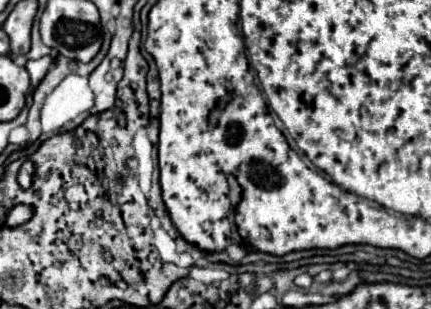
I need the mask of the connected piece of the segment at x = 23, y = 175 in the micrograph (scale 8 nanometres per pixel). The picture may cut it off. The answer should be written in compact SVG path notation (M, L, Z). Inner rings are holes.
M31 160L23 162L23 166L21 166L21 170L19 170L19 184L21 184L21 188L29 188L29 186L31 186L33 172L35 172L33 162L31 162Z

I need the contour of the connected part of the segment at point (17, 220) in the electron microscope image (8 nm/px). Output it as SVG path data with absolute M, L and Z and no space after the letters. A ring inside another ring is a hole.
M19 204L19 206L15 206L15 208L9 210L5 224L7 224L7 226L19 226L19 224L25 224L25 222L31 218L31 214L33 214L31 206Z

